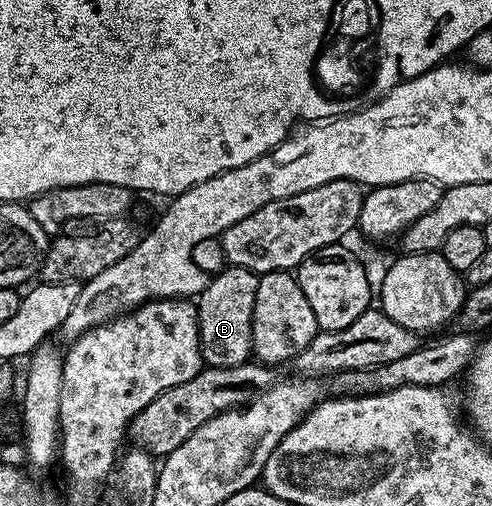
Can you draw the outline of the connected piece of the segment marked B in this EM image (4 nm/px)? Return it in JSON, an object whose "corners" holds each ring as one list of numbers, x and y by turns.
{"corners":[[227,266,209,277,206,288,196,300,203,365,231,368,245,364,251,359,252,314,258,277,259,273,233,266]]}

